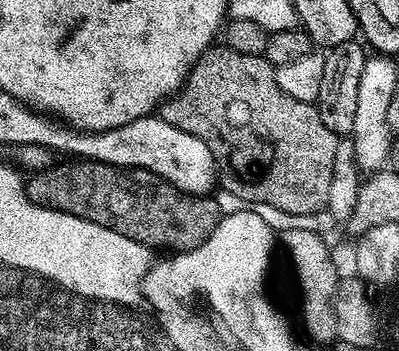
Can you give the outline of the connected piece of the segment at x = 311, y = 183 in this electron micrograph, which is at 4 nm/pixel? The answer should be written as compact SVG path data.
M213 45L204 51L196 64L190 69L188 76L184 78L184 84L175 95L169 95L158 108L159 118L164 119L170 125L198 137L210 149L210 153L216 162L218 172L218 183L222 188L225 187L232 195L237 195L240 199L245 199L245 204L260 205L256 203L265 203L268 207L273 207L276 211L285 211L288 215L312 215L315 211L323 212L327 205L327 193L329 192L330 179L333 176L334 149L338 136L326 129L322 125L322 117L316 112L315 106L306 101L294 101L294 97L282 93L282 88L278 86L276 80L276 69L271 63L265 61L263 55L246 57L246 53L234 53L234 49L223 45Z

